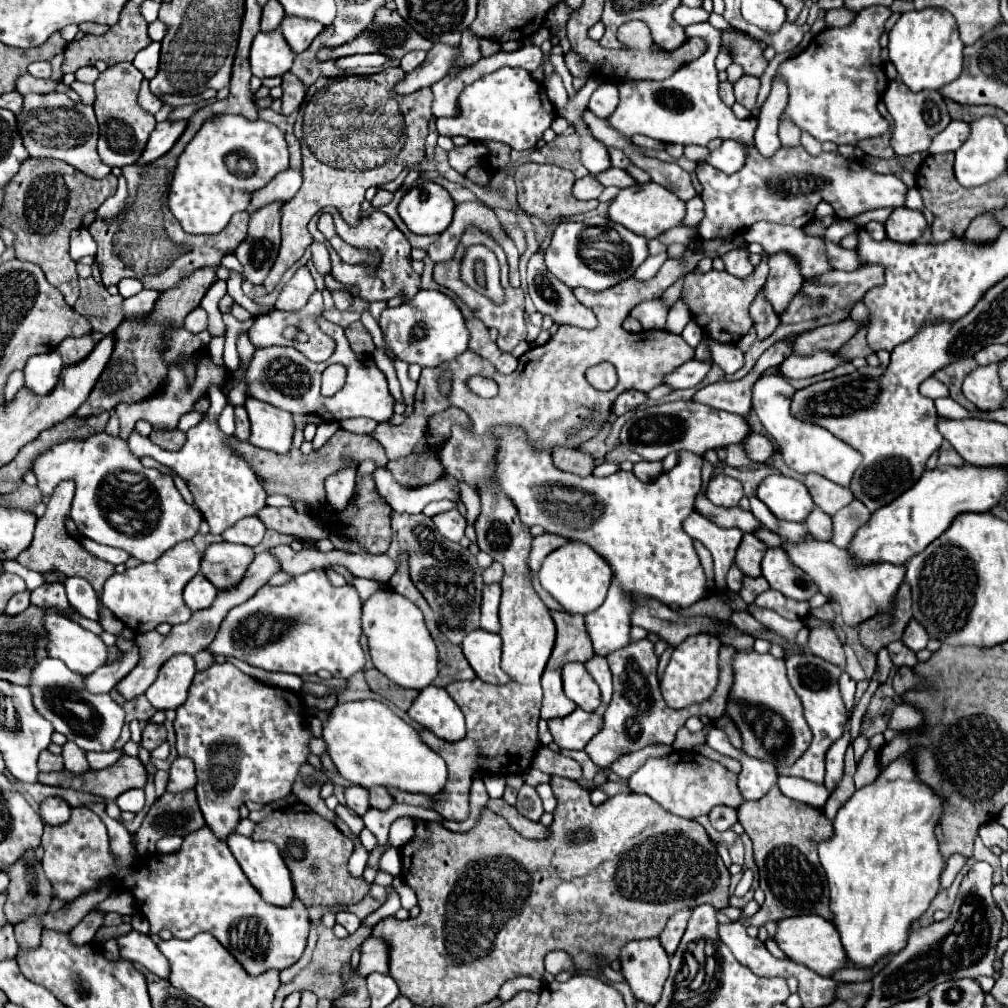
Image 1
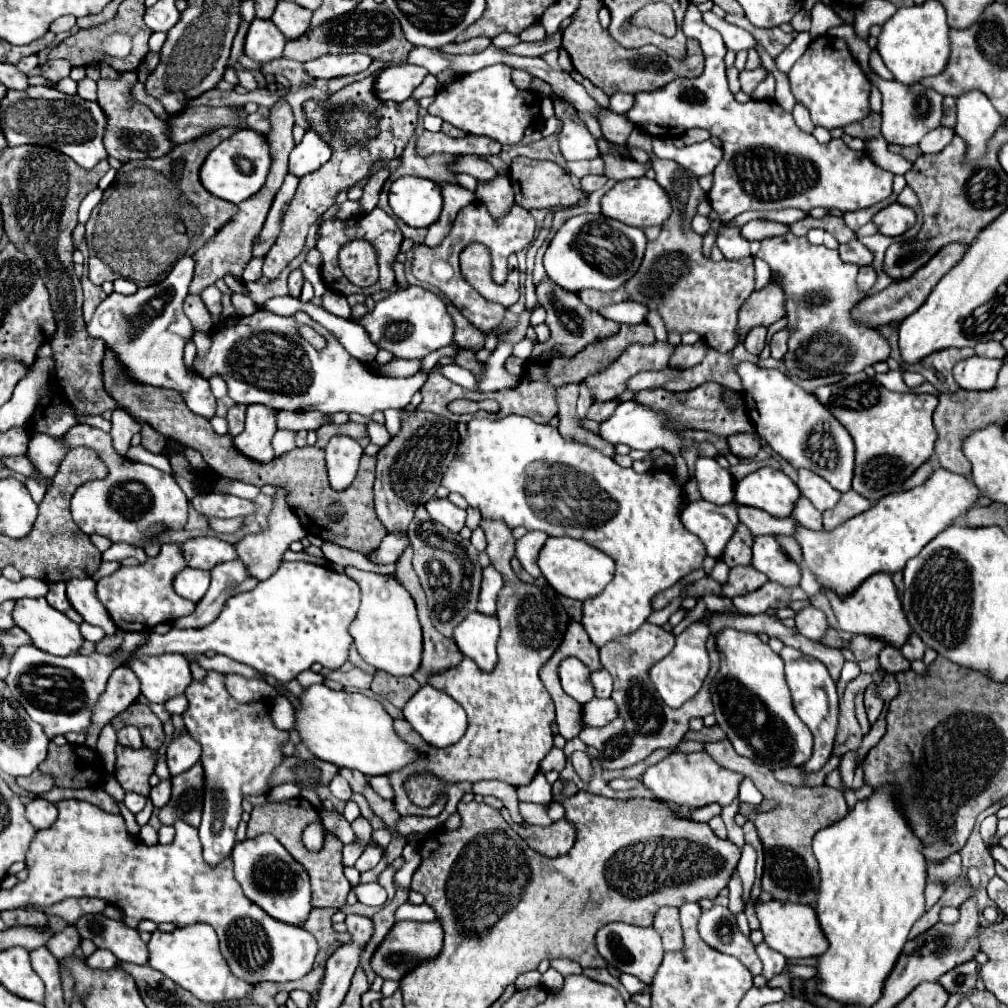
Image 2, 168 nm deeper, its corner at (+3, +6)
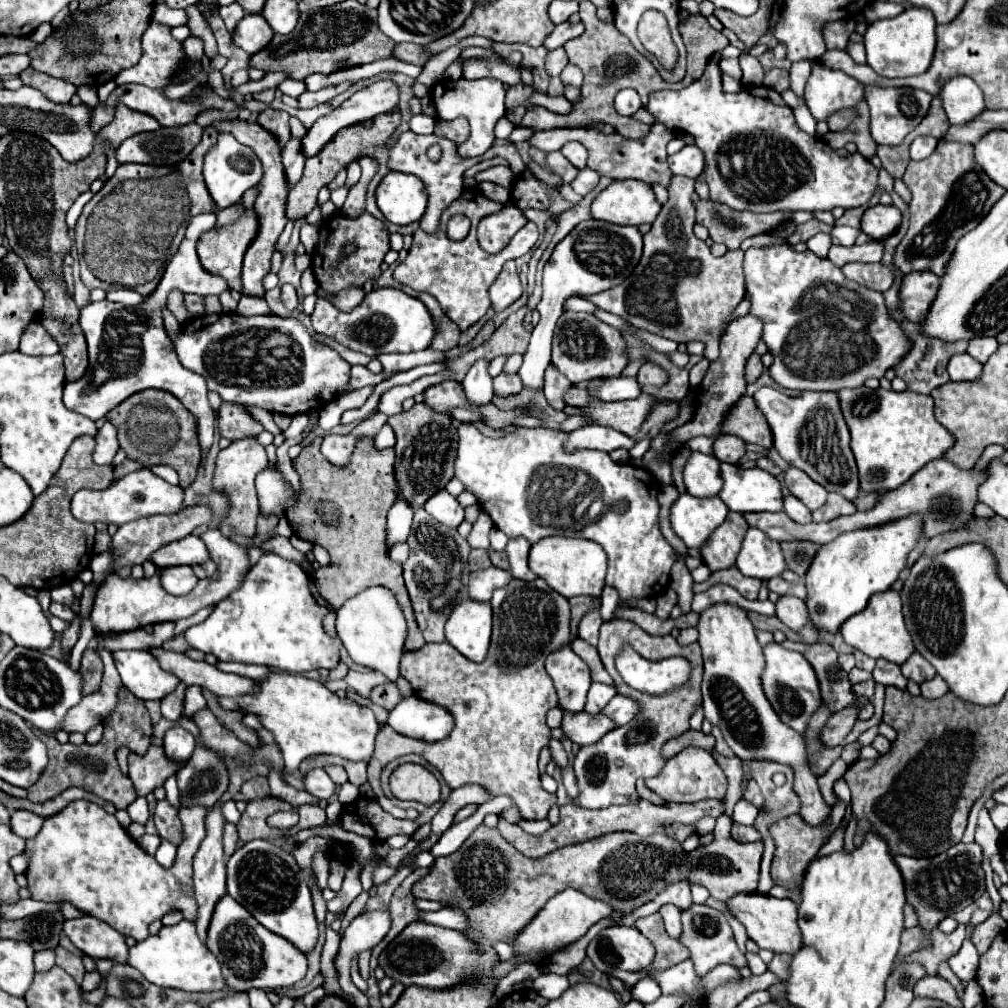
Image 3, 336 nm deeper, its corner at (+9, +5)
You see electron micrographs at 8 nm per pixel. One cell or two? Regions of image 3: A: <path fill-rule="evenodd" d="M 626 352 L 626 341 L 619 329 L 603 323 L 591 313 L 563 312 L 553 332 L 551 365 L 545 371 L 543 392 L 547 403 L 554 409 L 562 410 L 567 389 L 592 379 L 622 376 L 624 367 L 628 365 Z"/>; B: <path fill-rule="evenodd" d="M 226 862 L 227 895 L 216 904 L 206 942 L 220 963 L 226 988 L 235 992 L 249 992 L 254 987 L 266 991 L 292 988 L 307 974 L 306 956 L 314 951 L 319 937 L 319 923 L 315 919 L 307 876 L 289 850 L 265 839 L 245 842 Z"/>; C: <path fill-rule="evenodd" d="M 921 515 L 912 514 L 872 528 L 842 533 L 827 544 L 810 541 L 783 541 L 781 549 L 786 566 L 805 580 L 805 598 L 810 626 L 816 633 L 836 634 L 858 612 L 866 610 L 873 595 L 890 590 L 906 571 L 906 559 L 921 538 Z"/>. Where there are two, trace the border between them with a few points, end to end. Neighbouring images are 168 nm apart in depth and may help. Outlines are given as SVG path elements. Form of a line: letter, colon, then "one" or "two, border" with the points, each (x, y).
A: two, border (551, 364), (563, 374), (574, 386)
B: two, border (227, 895), (229, 894), (239, 902), (264, 927), (279, 934), (306, 955)
C: two, border (821, 544), (810, 561), (804, 578)

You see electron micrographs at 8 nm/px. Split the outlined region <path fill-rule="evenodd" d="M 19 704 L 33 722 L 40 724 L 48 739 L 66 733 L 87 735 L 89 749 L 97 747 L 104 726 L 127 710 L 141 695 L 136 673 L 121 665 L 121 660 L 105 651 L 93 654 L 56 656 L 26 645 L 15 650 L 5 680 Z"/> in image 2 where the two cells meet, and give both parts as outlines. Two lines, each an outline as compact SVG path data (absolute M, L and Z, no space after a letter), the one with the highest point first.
M26 645L15 650L6 682L13 698L40 724L48 739L66 733L88 735L93 727L92 711L104 693L109 676L121 666L121 660L105 651L93 654L56 656Z
M118 666L109 676L104 693L100 695L92 711L93 727L87 735L86 745L89 749L97 747L97 740L104 726L127 710L141 695L140 680L136 673L126 666Z

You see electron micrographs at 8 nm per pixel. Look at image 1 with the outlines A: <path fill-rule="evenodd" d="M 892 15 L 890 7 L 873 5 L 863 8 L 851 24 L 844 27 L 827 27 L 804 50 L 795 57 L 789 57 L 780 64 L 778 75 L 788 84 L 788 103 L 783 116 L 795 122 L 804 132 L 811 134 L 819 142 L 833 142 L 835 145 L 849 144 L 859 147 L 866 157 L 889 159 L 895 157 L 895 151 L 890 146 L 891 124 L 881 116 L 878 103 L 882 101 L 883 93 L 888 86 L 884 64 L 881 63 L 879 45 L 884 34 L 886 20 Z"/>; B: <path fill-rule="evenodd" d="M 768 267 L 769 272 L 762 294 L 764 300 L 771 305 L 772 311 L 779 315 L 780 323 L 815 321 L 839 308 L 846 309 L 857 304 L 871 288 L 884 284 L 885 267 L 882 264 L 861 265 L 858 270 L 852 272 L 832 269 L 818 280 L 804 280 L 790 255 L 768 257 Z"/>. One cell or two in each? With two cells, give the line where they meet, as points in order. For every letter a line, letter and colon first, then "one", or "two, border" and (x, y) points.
A: two, border (889, 131), (863, 138), (856, 146)
B: two, border (804, 280), (786, 309), (779, 315)

